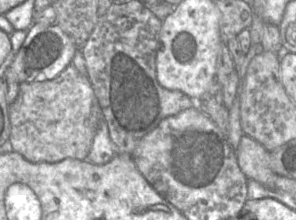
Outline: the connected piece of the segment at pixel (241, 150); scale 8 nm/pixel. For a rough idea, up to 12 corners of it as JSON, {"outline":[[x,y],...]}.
{"outline":[[248,135],[236,151],[248,180],[265,183],[275,173],[270,152]]}

